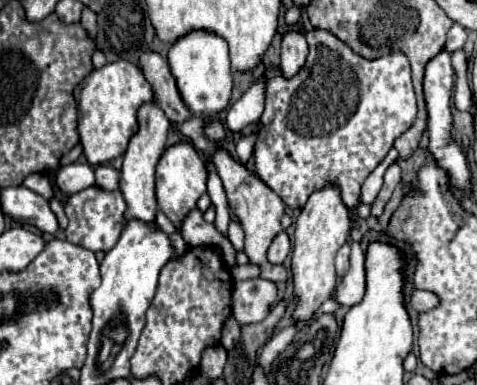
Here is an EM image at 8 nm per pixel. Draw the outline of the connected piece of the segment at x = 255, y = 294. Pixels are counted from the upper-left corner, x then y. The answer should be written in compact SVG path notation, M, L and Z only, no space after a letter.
M267 279L235 281L233 317L241 327L263 321L277 303L277 285Z

